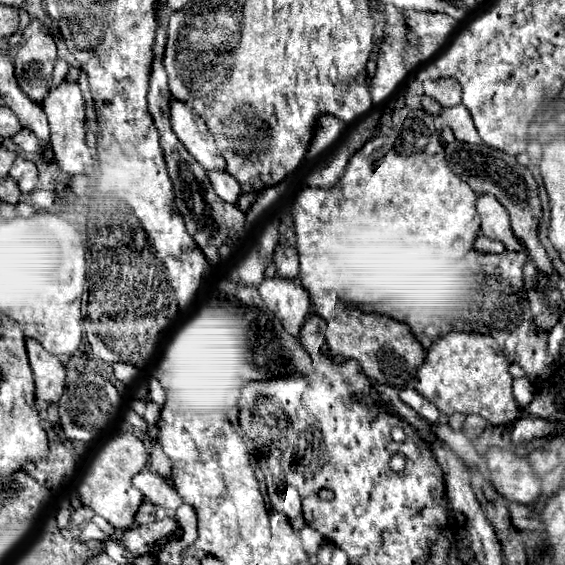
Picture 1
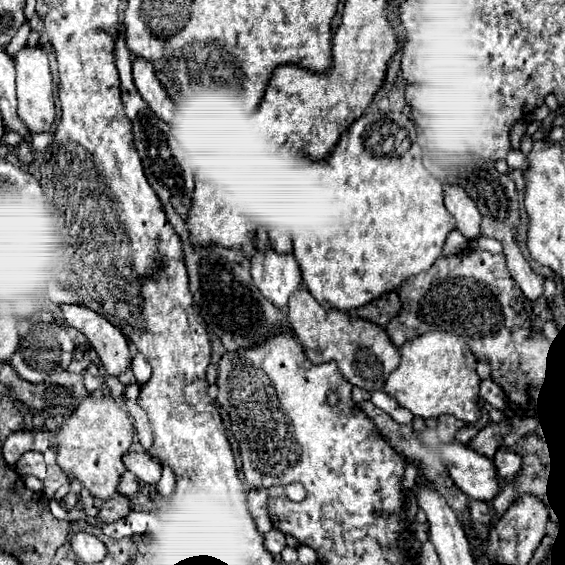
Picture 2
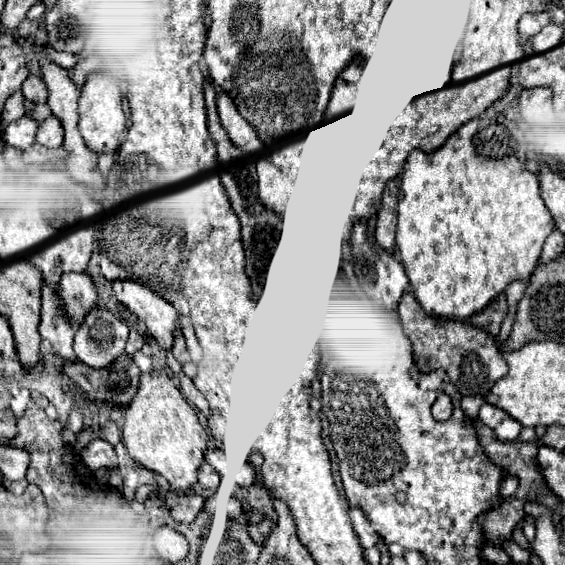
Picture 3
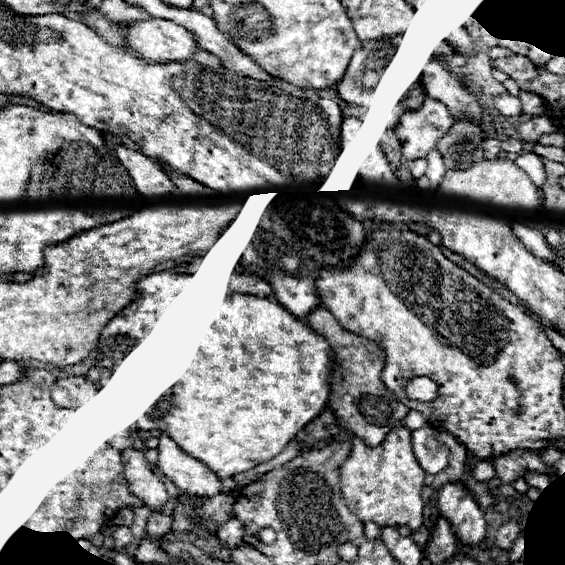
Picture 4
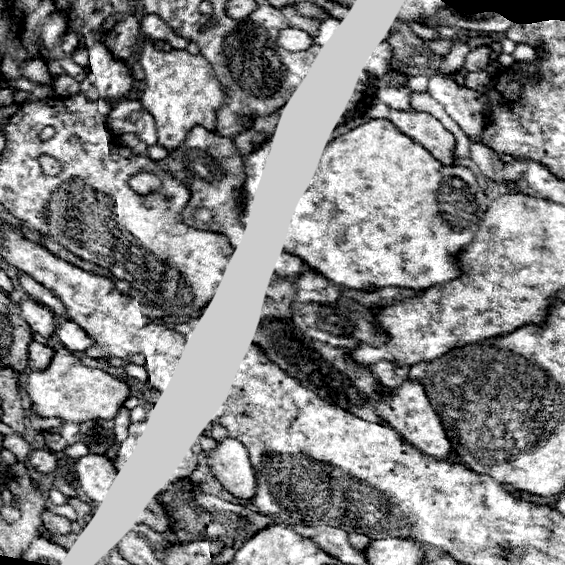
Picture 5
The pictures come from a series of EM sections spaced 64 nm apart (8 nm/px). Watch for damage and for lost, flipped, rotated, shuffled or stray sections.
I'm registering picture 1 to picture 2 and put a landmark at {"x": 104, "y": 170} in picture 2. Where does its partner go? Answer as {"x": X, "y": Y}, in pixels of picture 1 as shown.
{"x": 144, "y": 220}

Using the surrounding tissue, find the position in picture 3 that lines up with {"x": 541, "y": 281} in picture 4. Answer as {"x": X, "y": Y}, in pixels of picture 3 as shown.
{"x": 311, "y": 510}

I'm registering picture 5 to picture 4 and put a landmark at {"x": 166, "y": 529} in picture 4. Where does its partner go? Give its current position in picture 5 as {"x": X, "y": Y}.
{"x": 433, "y": 67}

